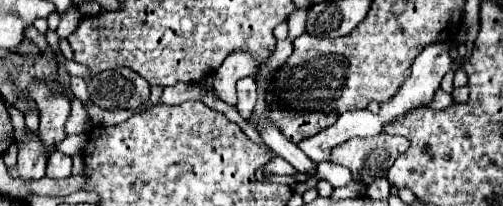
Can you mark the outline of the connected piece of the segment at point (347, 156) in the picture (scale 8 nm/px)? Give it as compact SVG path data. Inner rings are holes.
M377 134L371 138L351 138L331 150L329 162L341 164L351 170L353 182L369 186L373 180L383 178L393 166L395 158L409 147L409 140L402 136Z

